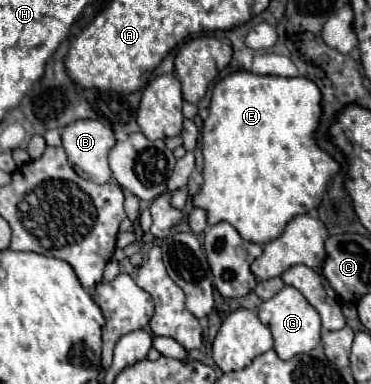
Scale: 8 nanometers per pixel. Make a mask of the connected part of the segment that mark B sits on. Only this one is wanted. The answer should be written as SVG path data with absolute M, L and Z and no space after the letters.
M81 119L65 127L61 131L61 139L68 161L80 177L99 185L111 179L107 163L107 155L115 145L111 127L95 119Z

